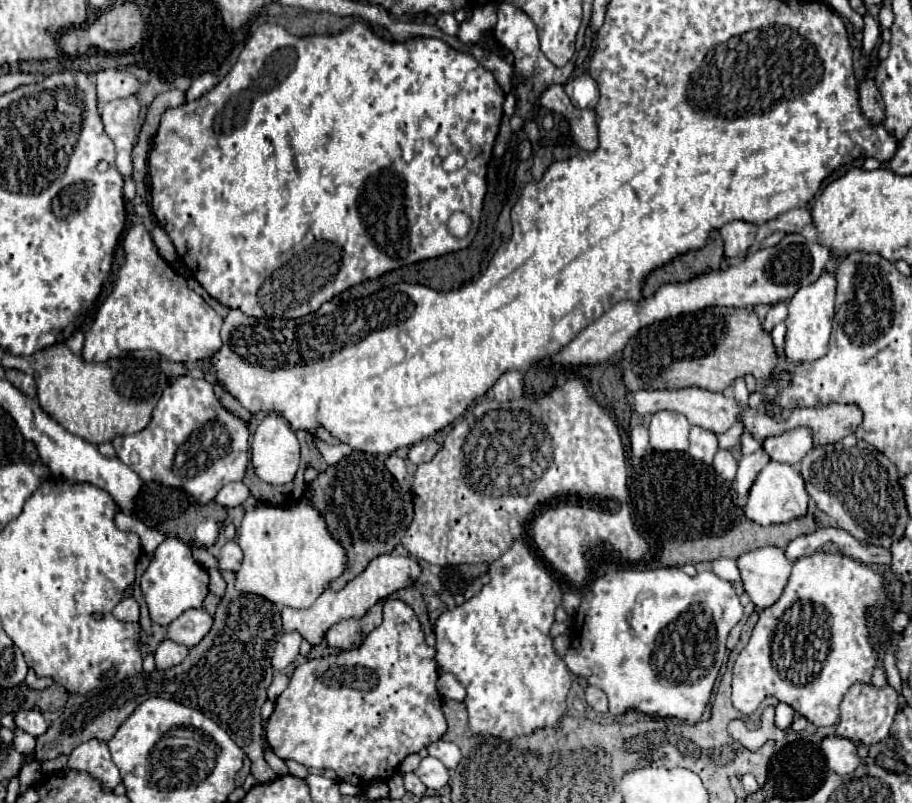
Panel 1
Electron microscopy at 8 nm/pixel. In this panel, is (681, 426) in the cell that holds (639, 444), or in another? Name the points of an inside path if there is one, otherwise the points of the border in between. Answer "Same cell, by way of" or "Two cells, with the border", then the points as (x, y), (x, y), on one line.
Two cells, with the border (646, 424), (648, 427), (648, 435), (650, 438), (650, 448)

